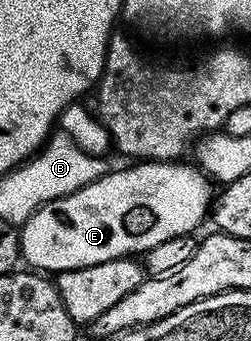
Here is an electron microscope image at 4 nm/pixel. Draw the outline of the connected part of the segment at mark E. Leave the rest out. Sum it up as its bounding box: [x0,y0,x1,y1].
[20,161,212,275]

